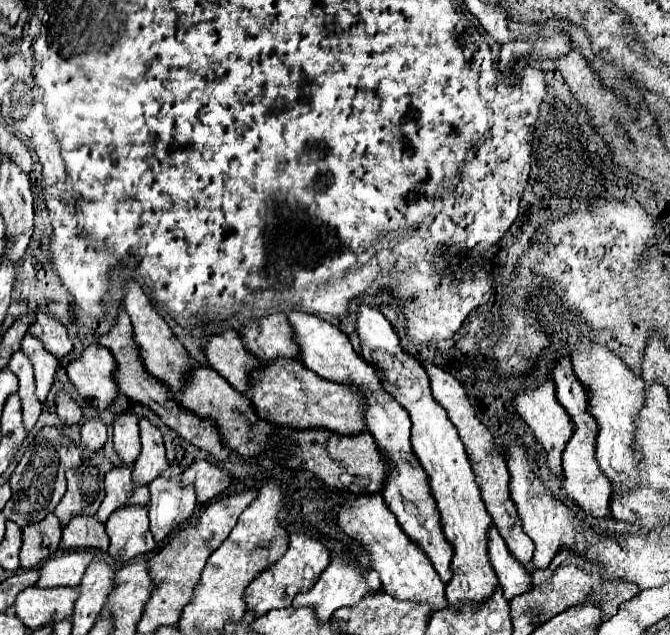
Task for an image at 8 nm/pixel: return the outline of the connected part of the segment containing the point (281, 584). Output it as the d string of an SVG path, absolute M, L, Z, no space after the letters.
M292 533L290 535L290 547L286 551L286 555L274 563L270 569L262 571L246 589L246 605L252 605L252 609L256 609L256 617L272 611L272 609L280 609L280 607L290 607L292 599L296 597L296 593L302 593L304 589L312 589L312 585L316 583L316 577L328 567L330 555L328 549L316 541L316 539L308 539L306 535L300 533Z

